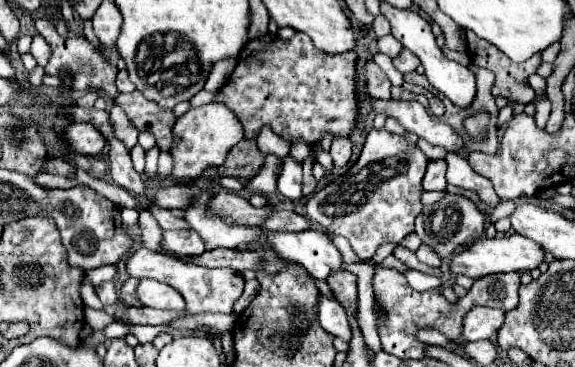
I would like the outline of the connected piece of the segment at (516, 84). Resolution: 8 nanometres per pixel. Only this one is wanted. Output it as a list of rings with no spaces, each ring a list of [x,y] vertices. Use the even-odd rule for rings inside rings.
[[[541,52],[521,64],[511,62],[511,68],[499,68],[499,72],[493,72],[495,74],[493,96],[507,96],[509,100],[521,104],[531,102],[535,98],[535,92],[531,90],[527,78],[535,74],[539,66],[541,66]]]

